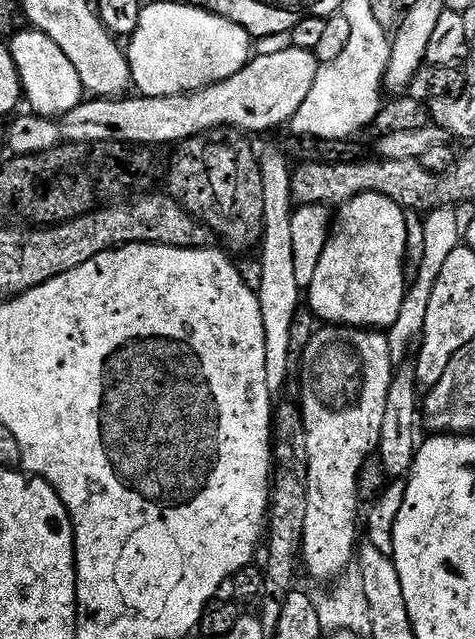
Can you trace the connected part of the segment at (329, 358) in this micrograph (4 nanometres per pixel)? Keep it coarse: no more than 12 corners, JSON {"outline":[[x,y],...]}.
{"outline":[[323,324],[299,394],[309,460],[301,562],[357,550],[359,469],[395,373],[386,333]]}

